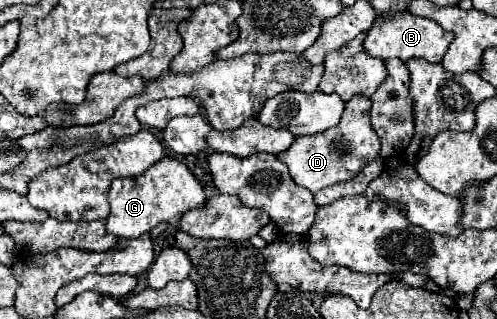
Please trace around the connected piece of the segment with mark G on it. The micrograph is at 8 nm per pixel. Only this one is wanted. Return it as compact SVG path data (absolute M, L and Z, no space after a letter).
M164 158L140 176L116 178L112 182L108 200L110 216L106 218L106 228L122 238L138 238L160 222L172 222L188 210L202 208L206 204L206 194L194 174L186 168L186 164L174 158Z

